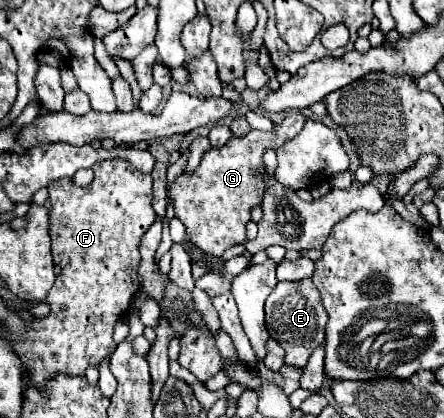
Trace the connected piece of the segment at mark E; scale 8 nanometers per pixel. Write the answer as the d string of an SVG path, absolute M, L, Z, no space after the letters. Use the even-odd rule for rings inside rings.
M311 279L277 283L277 287L265 301L265 325L269 335L285 349L285 365L305 367L315 345L323 343L325 339L325 323L327 313L319 301L319 291L315 289Z

